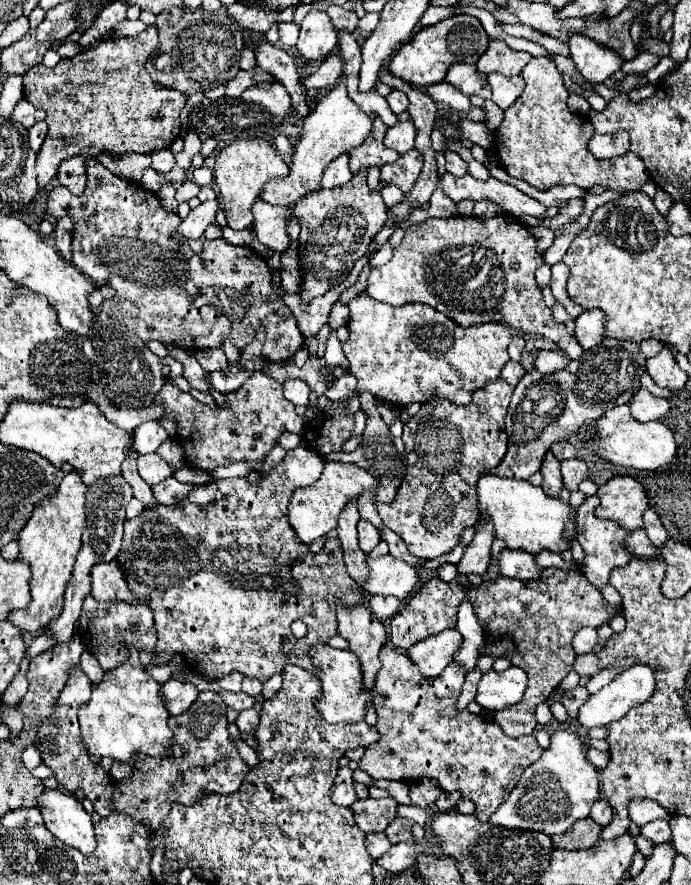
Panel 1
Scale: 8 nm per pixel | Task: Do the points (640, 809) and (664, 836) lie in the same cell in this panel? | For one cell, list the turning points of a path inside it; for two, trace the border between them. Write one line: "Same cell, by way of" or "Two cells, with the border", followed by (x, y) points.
Two cells, with the border (641, 827), (644, 826), (644, 824), (654, 822), (654, 820), (664, 819), (669, 821)

